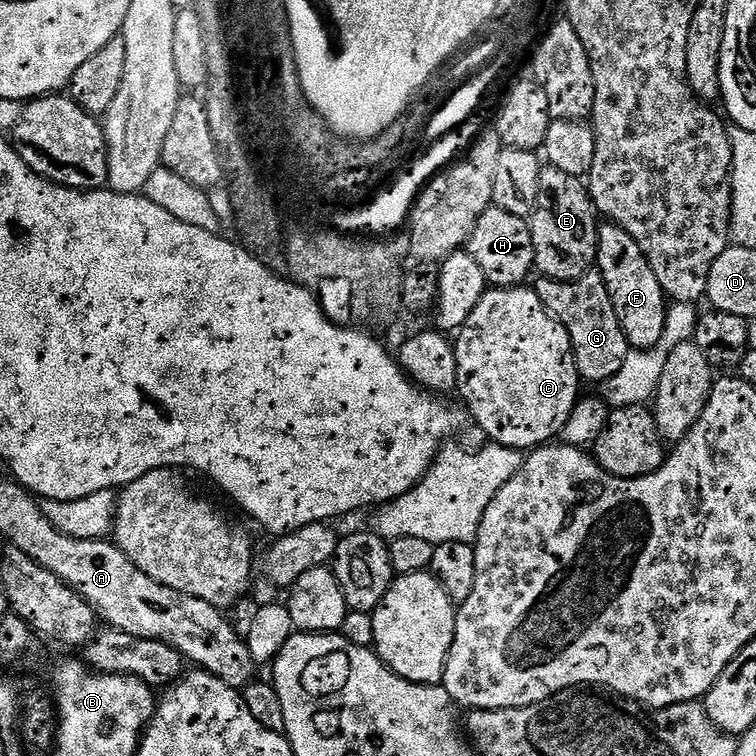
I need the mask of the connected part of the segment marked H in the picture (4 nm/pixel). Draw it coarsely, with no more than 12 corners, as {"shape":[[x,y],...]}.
{"shape":[[498,207],[478,218],[467,251],[497,288],[536,263],[529,221]]}

